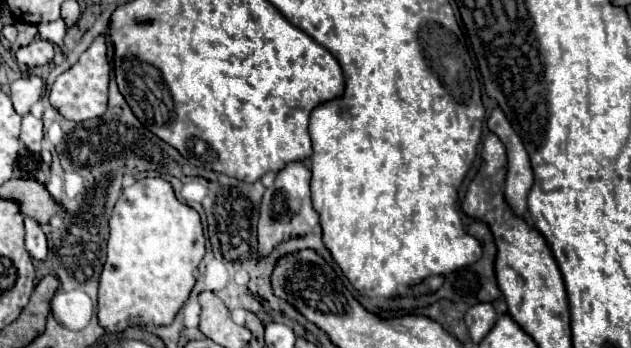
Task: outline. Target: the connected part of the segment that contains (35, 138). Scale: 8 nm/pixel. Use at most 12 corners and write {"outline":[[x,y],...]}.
{"outline":[[22,117],[20,139],[30,151],[42,147],[42,119]]}

